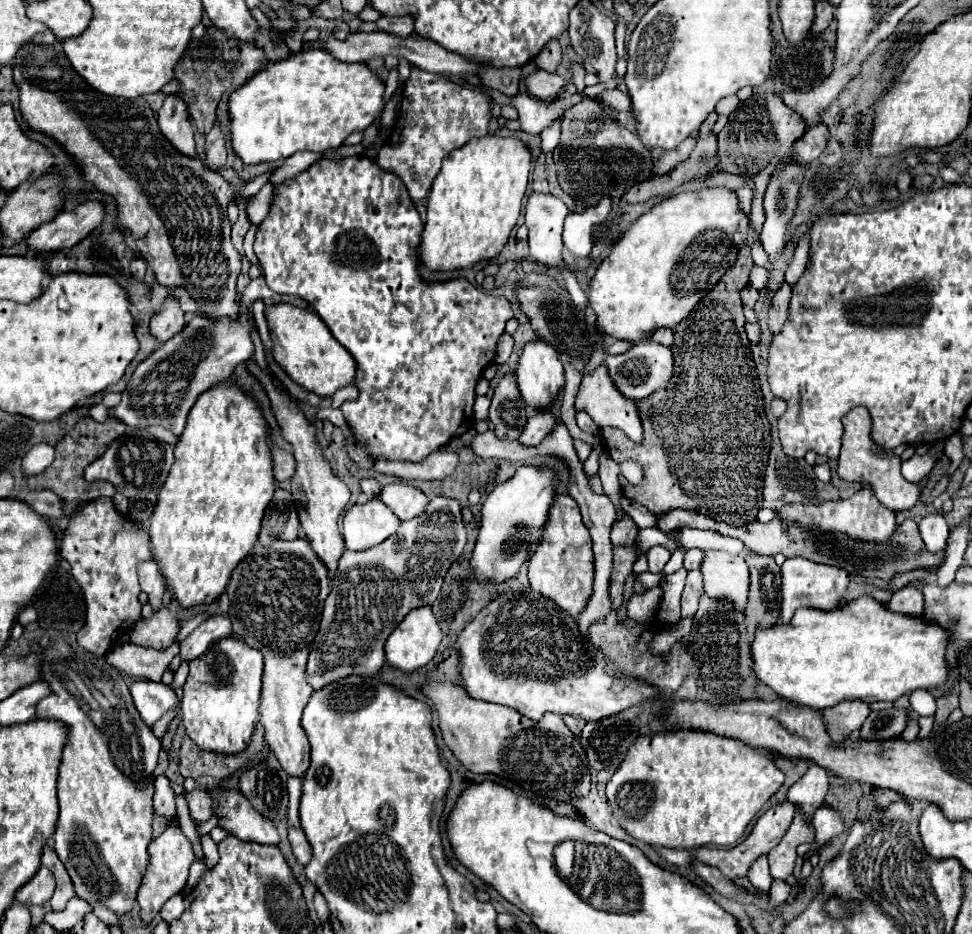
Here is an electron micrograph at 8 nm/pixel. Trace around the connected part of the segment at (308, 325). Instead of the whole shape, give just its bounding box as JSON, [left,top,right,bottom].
[266,305,356,397]

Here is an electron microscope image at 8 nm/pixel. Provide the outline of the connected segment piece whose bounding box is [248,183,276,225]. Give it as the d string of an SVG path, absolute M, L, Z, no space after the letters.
M266 183L260 193L250 201L248 205L248 217L254 225L260 225L266 215L270 213L270 205L272 205L272 199L274 199L274 191L276 191L276 185L272 183Z

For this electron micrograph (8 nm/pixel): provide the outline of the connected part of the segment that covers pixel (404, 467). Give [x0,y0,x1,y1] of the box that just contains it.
[374,447,458,479]

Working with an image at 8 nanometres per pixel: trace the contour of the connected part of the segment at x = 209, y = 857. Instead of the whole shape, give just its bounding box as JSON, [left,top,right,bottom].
[201,834,219,870]

